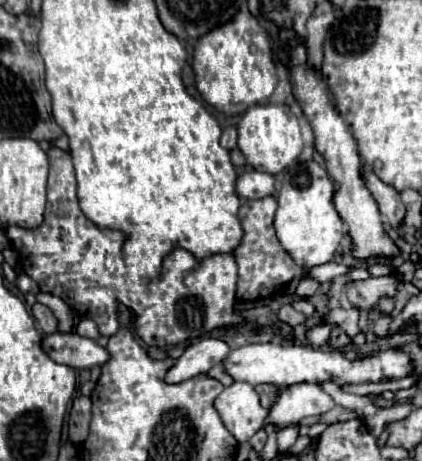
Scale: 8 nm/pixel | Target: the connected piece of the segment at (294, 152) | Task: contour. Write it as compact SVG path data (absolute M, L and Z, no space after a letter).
M252 105L238 123L238 147L244 153L248 165L256 171L264 171L270 175L286 169L302 151L302 135L298 127L296 115L288 105Z

